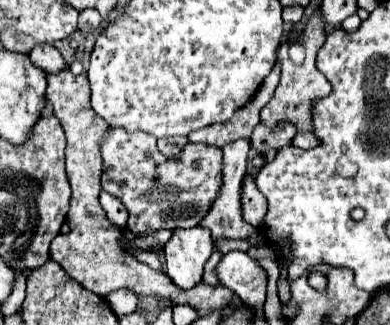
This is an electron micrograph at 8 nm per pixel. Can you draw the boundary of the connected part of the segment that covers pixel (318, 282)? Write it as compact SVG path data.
M315 270L309 272L307 282L309 282L311 288L315 288L315 290L319 290L319 292L325 292L325 290L327 290L327 276L321 274L321 272L315 272Z

